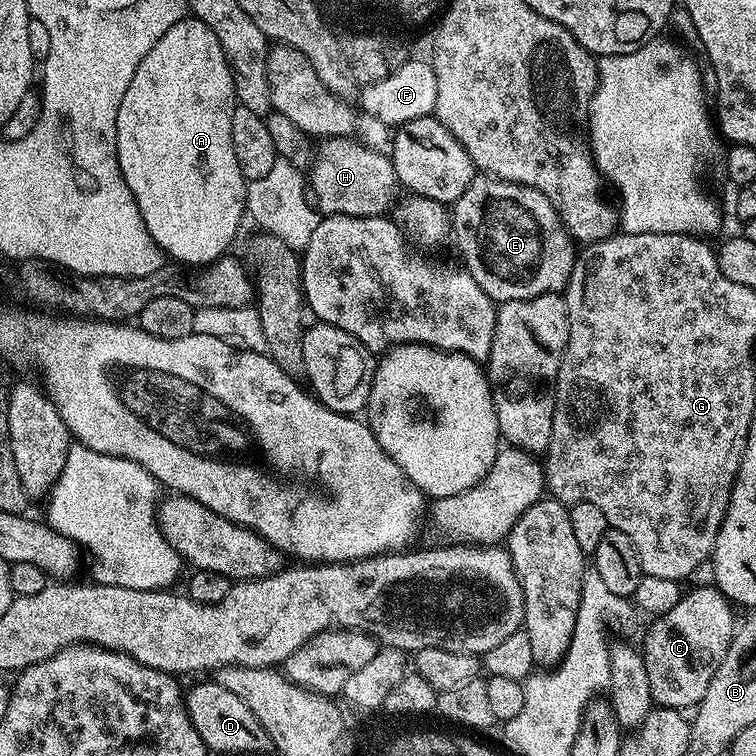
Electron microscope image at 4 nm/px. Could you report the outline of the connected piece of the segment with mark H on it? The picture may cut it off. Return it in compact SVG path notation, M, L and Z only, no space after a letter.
M334 136L321 144L310 169L310 196L324 216L382 216L393 211L402 185L391 155L383 156L347 136Z

